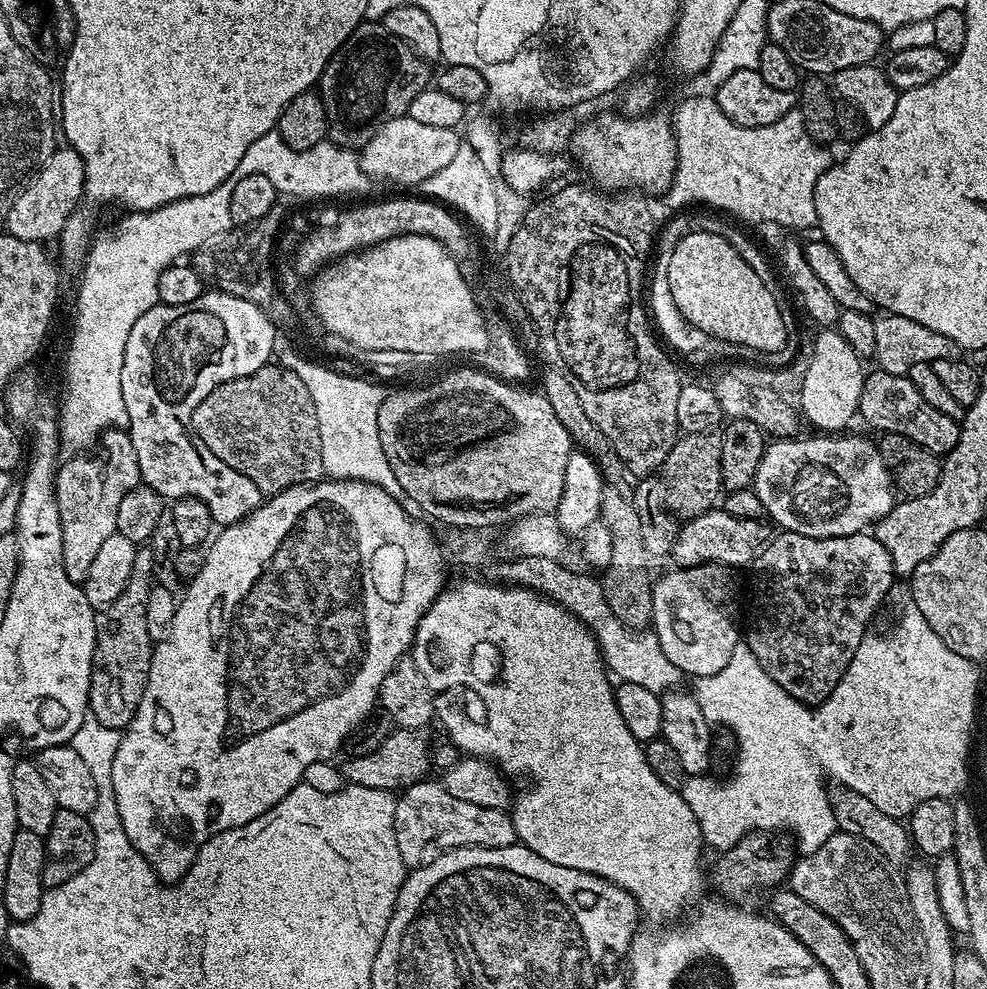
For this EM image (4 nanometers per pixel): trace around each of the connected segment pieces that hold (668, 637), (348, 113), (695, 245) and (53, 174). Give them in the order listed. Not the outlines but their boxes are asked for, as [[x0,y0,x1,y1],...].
[[651,564,742,678],[318,22,430,148],[669,232,788,354],[6,147,84,242]]

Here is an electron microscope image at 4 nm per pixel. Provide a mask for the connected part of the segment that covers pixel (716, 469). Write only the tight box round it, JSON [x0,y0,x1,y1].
[660,430,725,522]

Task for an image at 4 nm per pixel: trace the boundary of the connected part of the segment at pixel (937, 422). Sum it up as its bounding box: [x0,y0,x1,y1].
[858,370,960,458]

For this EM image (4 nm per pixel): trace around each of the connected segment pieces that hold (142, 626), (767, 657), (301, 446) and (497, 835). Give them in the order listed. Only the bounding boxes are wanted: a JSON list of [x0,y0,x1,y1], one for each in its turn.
[[88,547,155,728],[746,531,894,704],[192,362,325,497],[394,778,517,870]]

